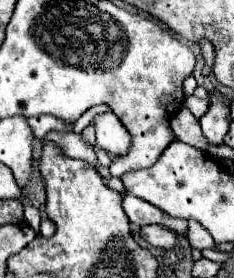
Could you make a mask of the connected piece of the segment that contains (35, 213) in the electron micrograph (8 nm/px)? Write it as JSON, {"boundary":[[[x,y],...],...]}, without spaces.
{"boundary":[[[30,204],[24,205],[23,208],[24,208],[24,219],[25,219],[25,221],[39,235],[39,233],[40,233],[40,222],[41,222],[41,215],[40,215],[39,210]]]}

